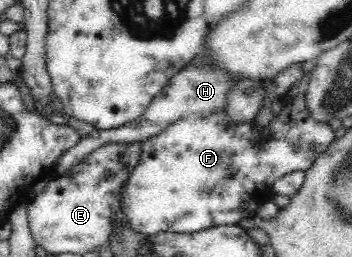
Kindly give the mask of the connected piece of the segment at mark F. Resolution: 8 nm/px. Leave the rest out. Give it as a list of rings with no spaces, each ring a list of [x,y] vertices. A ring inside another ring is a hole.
[[[284,96],[282,103],[275,108],[275,117],[270,122],[267,130],[257,130],[252,123],[240,124],[240,126],[228,125],[226,112],[220,114],[212,114],[208,118],[188,117],[178,120],[177,123],[171,124],[160,136],[154,136],[150,140],[142,143],[141,161],[136,165],[136,168],[131,172],[131,175],[125,182],[123,193],[121,194],[122,207],[124,207],[124,215],[128,219],[128,225],[136,232],[145,234],[146,236],[157,235],[158,233],[193,233],[206,230],[207,228],[219,227],[222,225],[238,225],[240,221],[246,218],[253,218],[257,215],[258,206],[264,203],[270,194],[270,189],[275,180],[282,178],[289,172],[296,170],[307,171],[311,164],[314,164],[315,158],[324,153],[330,144],[334,141],[335,133],[332,132],[330,125],[316,123],[310,117],[306,109],[305,96],[300,96],[294,100],[294,104],[288,102],[288,97]]]

